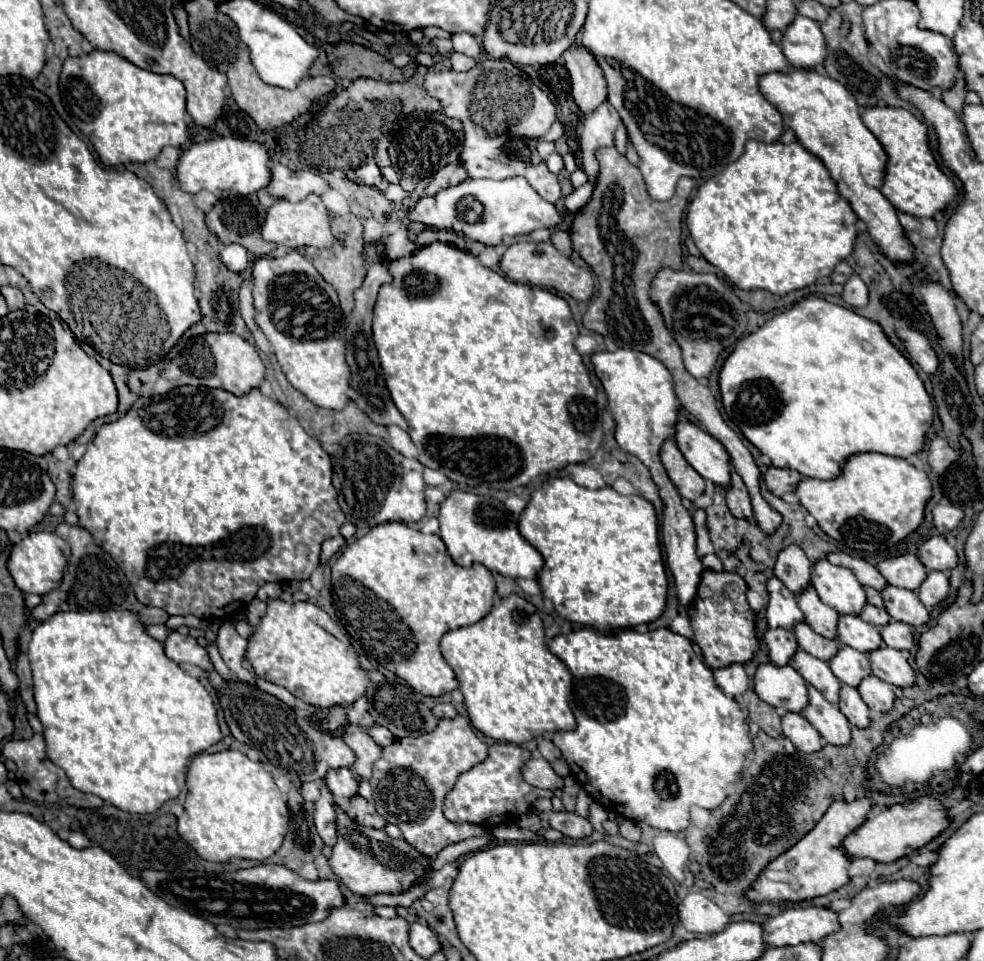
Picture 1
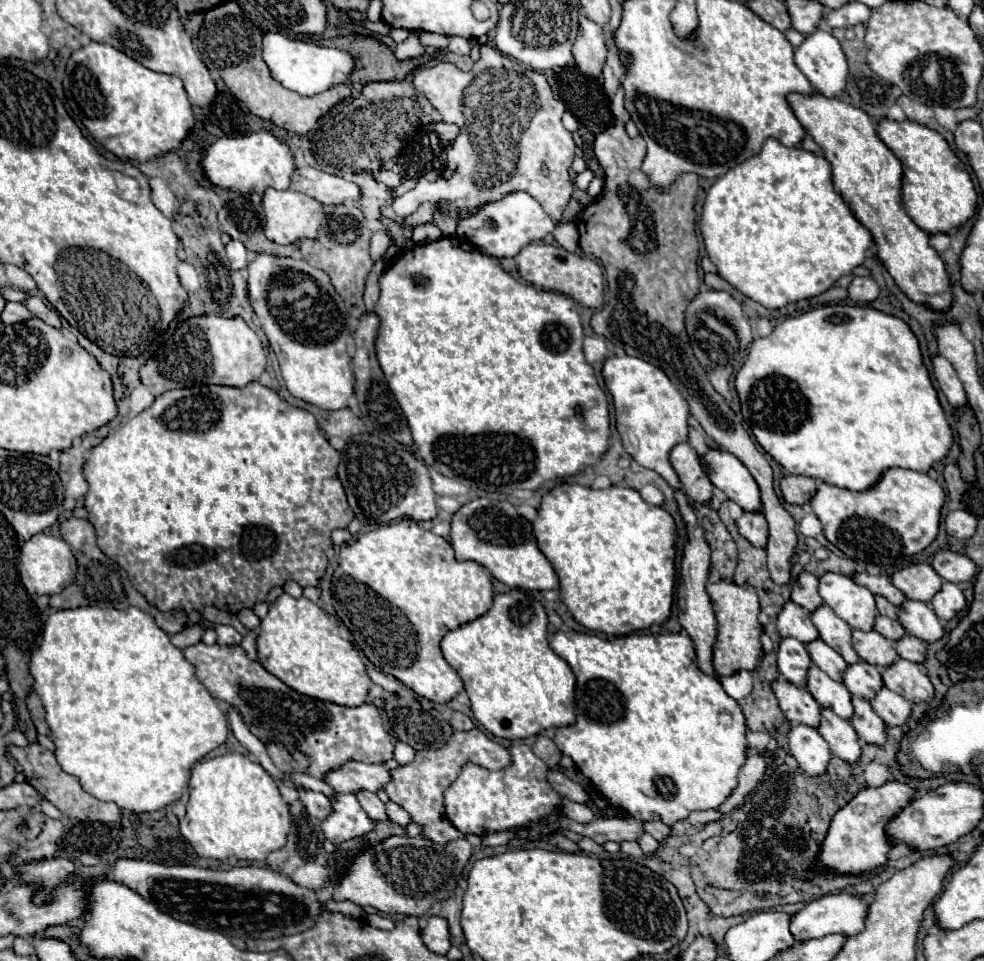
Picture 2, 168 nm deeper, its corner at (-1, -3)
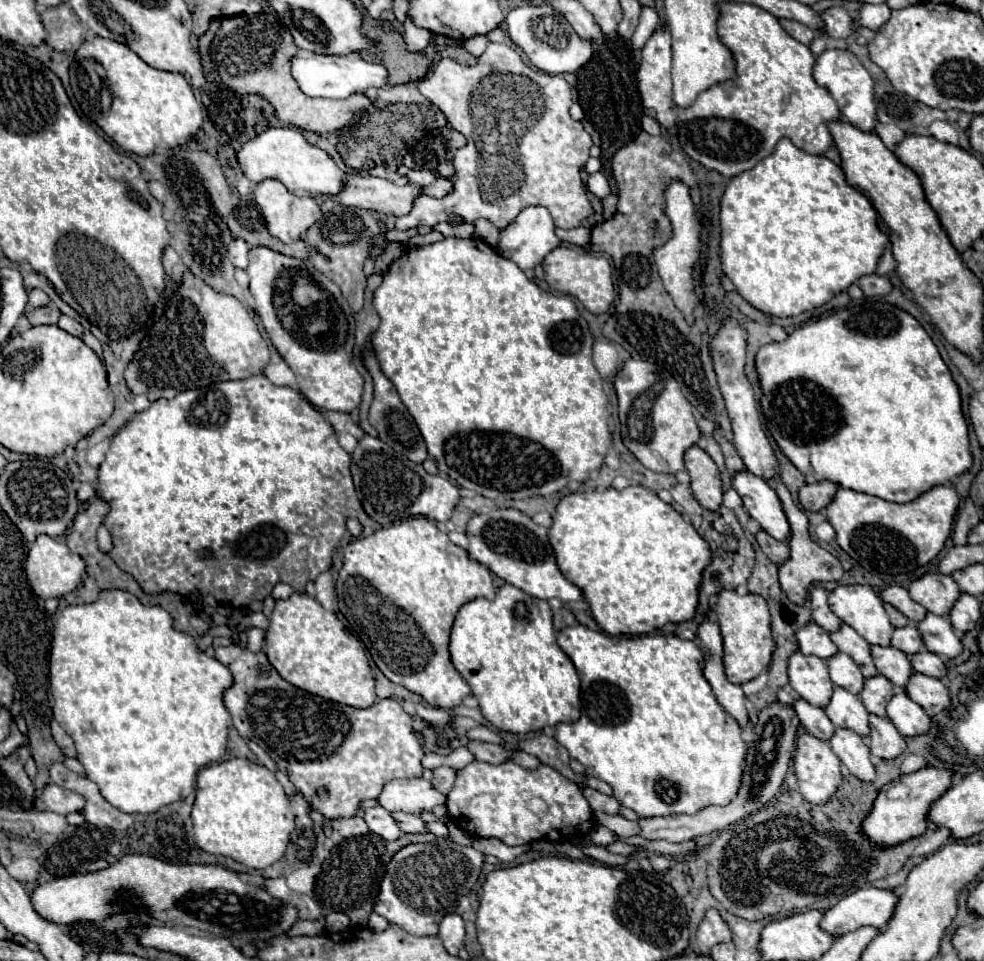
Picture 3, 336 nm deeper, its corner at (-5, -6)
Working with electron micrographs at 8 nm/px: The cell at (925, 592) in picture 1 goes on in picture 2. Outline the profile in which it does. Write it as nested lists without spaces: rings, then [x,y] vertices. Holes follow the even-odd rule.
[[[946,582],[942,586],[942,590],[932,598],[932,608],[938,618],[952,620],[958,612],[962,612],[966,608],[964,592],[958,588],[958,584]]]

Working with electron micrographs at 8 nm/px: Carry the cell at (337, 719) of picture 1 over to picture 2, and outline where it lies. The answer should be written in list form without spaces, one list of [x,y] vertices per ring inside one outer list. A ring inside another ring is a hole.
[[[200,642],[186,648],[184,656],[196,666],[196,676],[206,686],[206,690],[234,710],[240,710],[242,720],[246,726],[250,726],[250,732],[256,734],[264,744],[278,740],[288,750],[296,748],[300,754],[304,754],[310,760],[306,772],[308,776],[324,780],[330,770],[336,770],[350,760],[364,764],[384,764],[394,758],[392,736],[384,728],[380,708],[374,704],[348,708],[304,696],[286,686],[274,674],[266,672],[258,660],[248,658],[244,648],[238,644],[208,646]]]

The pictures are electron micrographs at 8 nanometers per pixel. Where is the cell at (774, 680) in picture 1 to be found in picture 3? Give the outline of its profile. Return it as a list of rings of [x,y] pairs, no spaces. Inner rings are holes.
[[[798,697],[794,701],[794,711],[800,719],[800,725],[814,737],[822,739],[822,741],[828,741],[832,737],[832,731],[834,731],[834,725],[832,721],[826,717],[824,709],[822,707],[814,707],[810,705],[808,701],[804,701],[802,697]]]

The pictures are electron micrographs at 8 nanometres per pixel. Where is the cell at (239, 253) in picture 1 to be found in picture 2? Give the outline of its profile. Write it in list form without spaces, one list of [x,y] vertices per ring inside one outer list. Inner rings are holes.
[[[238,240],[228,242],[228,244],[226,244],[226,254],[228,254],[228,260],[230,260],[230,264],[232,264],[234,270],[246,268],[248,258],[246,258],[246,248],[244,248],[242,242],[238,242]]]

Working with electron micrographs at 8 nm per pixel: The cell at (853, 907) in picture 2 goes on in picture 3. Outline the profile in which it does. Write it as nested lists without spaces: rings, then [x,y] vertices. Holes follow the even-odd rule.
[[[858,889],[824,911],[820,927],[830,935],[844,935],[860,927],[884,927],[892,917],[896,893],[890,889]]]

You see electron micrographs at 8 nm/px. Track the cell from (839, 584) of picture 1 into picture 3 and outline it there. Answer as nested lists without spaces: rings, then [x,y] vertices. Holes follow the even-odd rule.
[[[838,585],[828,595],[830,609],[870,645],[890,645],[892,625],[884,603],[870,585]]]

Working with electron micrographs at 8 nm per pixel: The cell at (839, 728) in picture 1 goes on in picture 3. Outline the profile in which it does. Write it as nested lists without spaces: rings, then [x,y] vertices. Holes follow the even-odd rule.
[[[836,729],[830,739],[830,747],[838,755],[838,759],[848,767],[848,771],[860,781],[872,781],[876,777],[874,765],[870,761],[868,743],[852,729]]]

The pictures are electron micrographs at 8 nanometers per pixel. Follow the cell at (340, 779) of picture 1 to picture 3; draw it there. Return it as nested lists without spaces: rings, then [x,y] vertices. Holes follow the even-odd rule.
[[[394,811],[392,817],[396,819],[396,823],[400,825],[400,829],[404,833],[426,833],[424,829],[424,821],[416,815],[410,815],[410,813],[402,813],[402,811]]]

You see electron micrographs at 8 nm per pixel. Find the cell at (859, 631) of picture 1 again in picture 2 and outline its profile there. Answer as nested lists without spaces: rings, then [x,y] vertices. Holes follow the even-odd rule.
[[[854,630],[852,632],[852,644],[854,644],[854,650],[858,652],[858,656],[862,660],[866,660],[868,664],[888,668],[890,664],[894,664],[898,660],[894,642],[884,638],[876,630],[872,630],[872,632]]]

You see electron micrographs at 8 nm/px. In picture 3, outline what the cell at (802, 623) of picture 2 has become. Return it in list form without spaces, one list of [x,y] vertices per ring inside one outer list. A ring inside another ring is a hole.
[[[808,621],[796,631],[796,641],[798,641],[798,651],[804,655],[816,655],[820,659],[832,657],[838,647],[830,641],[828,631],[818,627],[814,621]]]

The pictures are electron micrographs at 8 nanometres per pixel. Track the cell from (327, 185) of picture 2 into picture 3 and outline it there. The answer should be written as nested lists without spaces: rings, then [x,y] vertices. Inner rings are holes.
[[[348,175],[342,181],[340,193],[328,197],[320,195],[320,199],[336,199],[340,205],[354,205],[360,209],[370,209],[376,213],[386,215],[406,215],[412,209],[412,201],[420,195],[420,187],[416,185],[402,185],[396,187],[394,183],[378,177],[362,177],[362,175]]]

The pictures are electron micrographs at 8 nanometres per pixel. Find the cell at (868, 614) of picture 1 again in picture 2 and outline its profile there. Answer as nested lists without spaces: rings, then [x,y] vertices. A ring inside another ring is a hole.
[[[878,616],[876,618],[876,626],[874,626],[876,632],[880,632],[884,638],[888,640],[900,640],[906,636],[906,630],[904,626],[898,622],[898,620],[892,620],[892,618],[886,618],[886,616]]]

